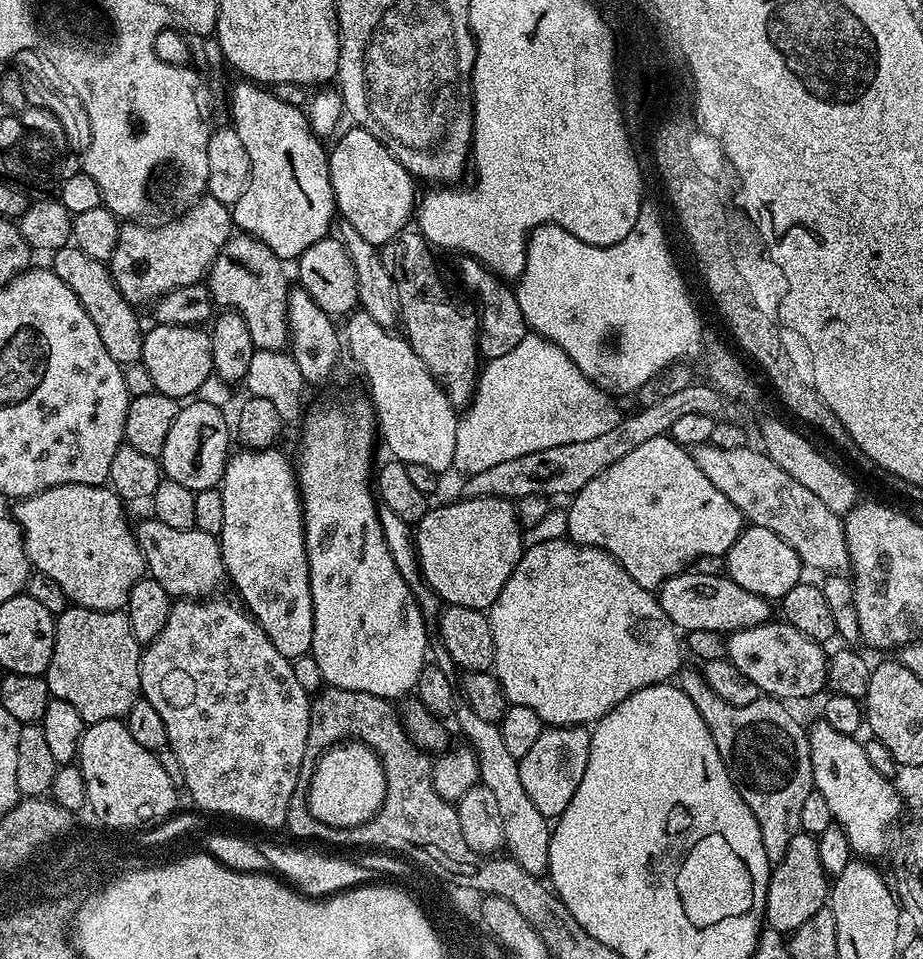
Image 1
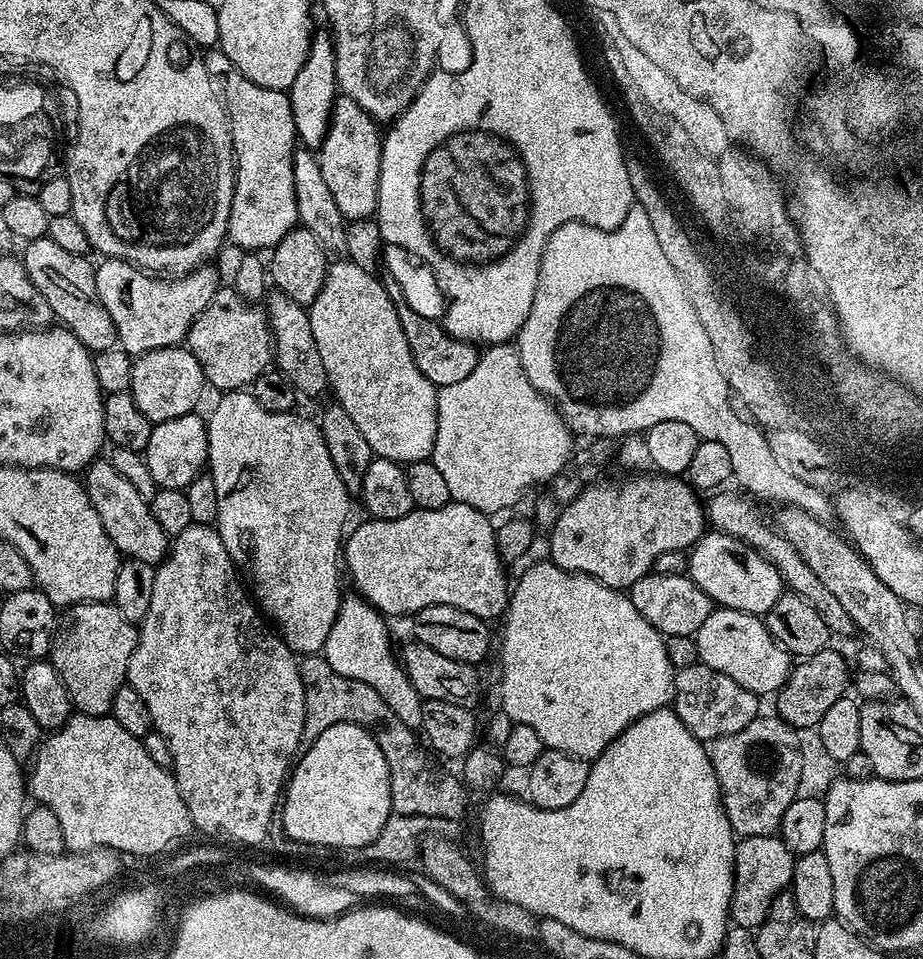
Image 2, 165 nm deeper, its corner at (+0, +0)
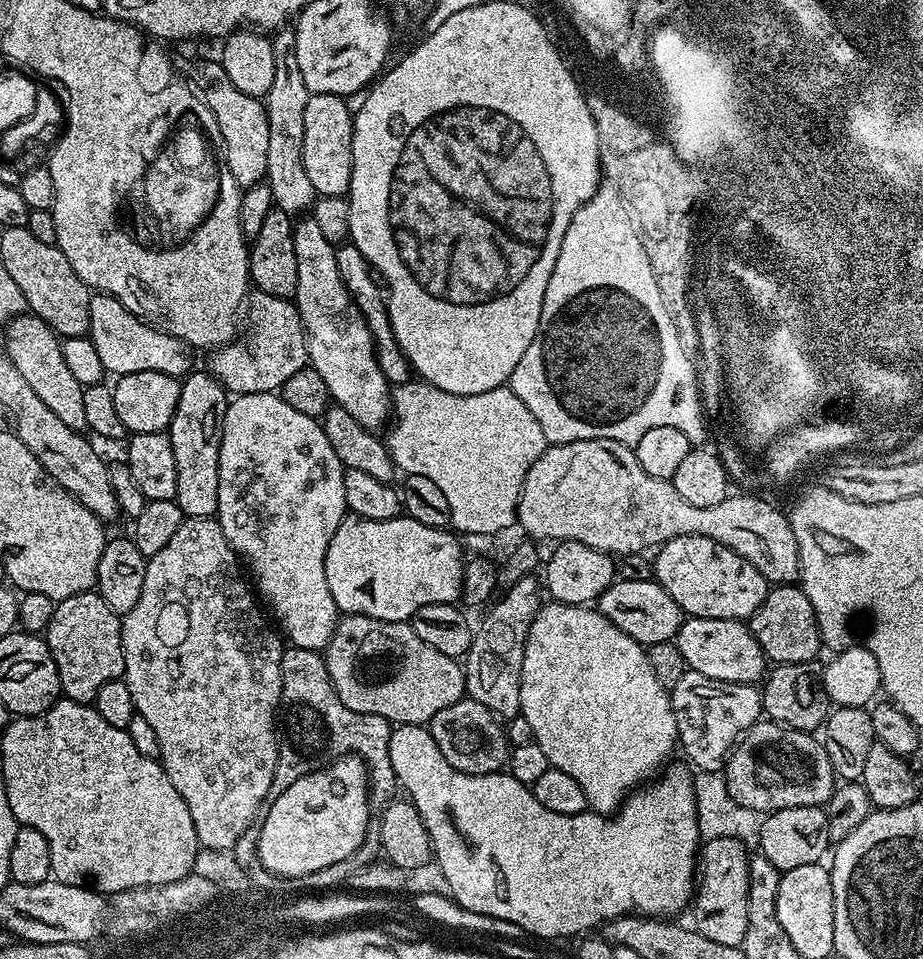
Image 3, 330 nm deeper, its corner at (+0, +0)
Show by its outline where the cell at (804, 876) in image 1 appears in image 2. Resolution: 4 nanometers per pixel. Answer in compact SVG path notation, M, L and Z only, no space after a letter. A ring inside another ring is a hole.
M779 835L743 837L736 846L736 881L732 891L731 923L735 927L747 928L749 930L759 928L768 916L768 911L776 895L785 891L791 885L795 865L796 856L780 841Z

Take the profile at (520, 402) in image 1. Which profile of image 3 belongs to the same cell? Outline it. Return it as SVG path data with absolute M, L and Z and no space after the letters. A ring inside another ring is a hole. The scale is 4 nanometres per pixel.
M423 382L397 384L390 395L394 423L387 429L386 443L392 463L405 477L421 475L430 478L442 490L450 508L451 527L460 534L492 538L496 536L495 532L504 532L511 524L515 525L522 482L526 482L530 466L538 462L546 447L542 426L538 426L538 418L526 410L522 398L518 398L508 386L486 390L484 394L463 396L438 390Z

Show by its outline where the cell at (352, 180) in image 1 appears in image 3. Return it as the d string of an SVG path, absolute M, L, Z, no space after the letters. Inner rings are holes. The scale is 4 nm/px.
M311 93L306 102L304 123L306 134L302 134L302 162L310 184L314 186L317 197L347 197L352 173L352 121L353 109L348 109L349 101L334 94Z

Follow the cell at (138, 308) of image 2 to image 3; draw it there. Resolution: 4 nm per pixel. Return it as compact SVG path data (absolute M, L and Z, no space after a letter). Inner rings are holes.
M103 294L93 295L90 302L90 326L88 336L94 342L94 350L98 350L98 358L102 358L105 373L119 378L126 374L142 374L143 372L157 372L183 378L193 371L194 364L188 361L190 349L184 341L168 332L161 332L159 328L145 324L122 302L113 296Z

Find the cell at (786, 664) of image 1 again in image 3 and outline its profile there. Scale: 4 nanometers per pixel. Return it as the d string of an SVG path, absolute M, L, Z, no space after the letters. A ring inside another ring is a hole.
M690 616L681 623L675 642L678 650L682 650L682 658L686 658L689 669L698 674L706 674L706 678L718 678L722 682L756 684L765 675L764 651L762 646L758 646L751 627L745 621Z

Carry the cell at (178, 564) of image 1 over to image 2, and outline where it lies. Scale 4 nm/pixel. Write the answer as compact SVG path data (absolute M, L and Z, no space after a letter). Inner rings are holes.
M111 459L93 460L83 473L82 483L88 492L94 510L98 510L98 518L102 518L102 526L106 526L106 534L110 534L110 542L114 542L121 557L141 560L155 566L168 555L170 537L164 533L162 526L158 526L158 522L154 522L151 503L144 500L142 494L138 494L138 490L134 490L134 486L130 486L130 482L126 482L126 478L122 478L122 474L118 474L118 470L114 470Z

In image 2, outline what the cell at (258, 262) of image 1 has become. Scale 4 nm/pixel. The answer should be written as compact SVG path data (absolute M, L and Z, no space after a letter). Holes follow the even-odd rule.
M273 291L267 297L266 311L268 327L272 330L275 367L283 372L284 377L296 387L301 397L327 393L329 387L326 366L322 366L322 358L318 358L318 350L314 346L314 334L310 330L307 307L294 302L282 292Z

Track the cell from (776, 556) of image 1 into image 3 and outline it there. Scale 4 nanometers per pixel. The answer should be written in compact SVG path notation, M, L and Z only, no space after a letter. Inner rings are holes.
M679 536L659 545L654 556L654 579L678 602L685 617L747 621L756 613L770 587L746 558L705 536Z

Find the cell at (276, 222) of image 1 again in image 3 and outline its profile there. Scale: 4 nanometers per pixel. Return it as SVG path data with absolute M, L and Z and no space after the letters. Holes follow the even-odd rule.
M215 59L204 60L201 64L194 65L192 80L191 83L197 89L204 88L202 99L218 122L218 130L224 143L224 154L230 174L234 174L234 182L242 190L261 183L266 177L266 150L270 147L270 126L263 99L242 94L238 86L230 83L224 67Z

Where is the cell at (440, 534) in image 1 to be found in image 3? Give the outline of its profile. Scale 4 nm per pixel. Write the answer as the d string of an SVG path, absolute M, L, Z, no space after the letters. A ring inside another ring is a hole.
M405 514L389 520L346 518L326 546L326 582L341 613L408 622L422 606L456 604L461 599L463 551L455 531L424 526Z

